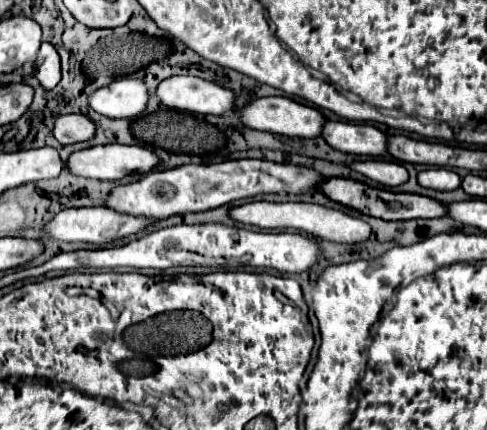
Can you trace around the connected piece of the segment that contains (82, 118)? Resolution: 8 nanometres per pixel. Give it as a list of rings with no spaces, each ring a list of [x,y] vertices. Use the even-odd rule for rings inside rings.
[[[67,114],[55,118],[53,136],[63,146],[89,140],[93,138],[93,134],[95,134],[95,124],[85,114]]]

